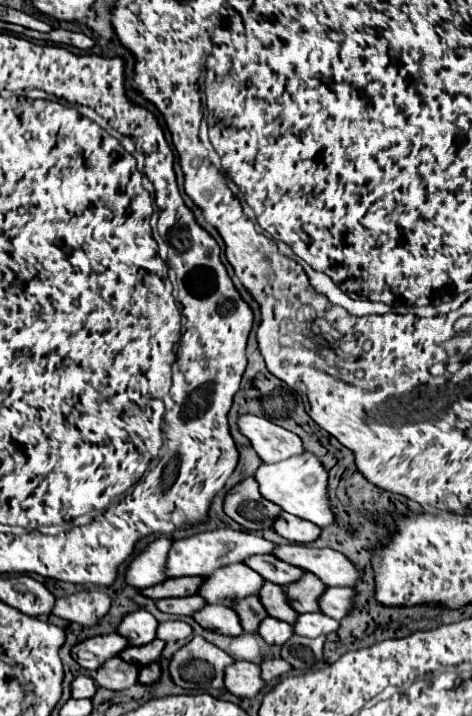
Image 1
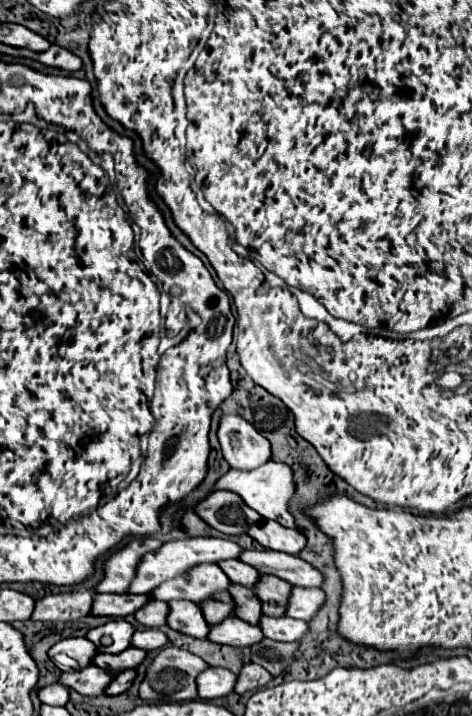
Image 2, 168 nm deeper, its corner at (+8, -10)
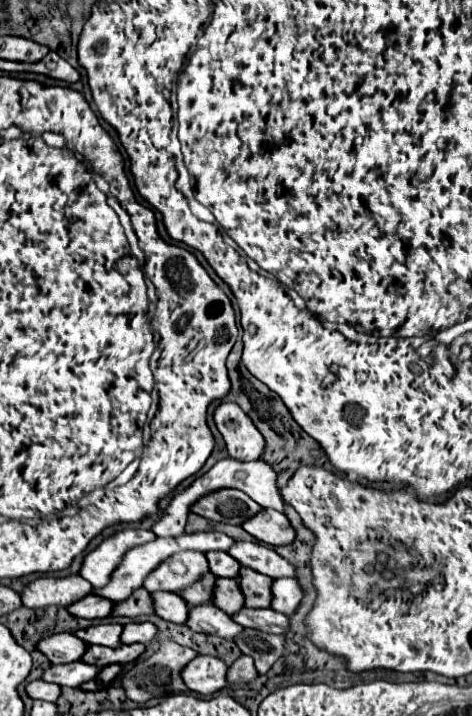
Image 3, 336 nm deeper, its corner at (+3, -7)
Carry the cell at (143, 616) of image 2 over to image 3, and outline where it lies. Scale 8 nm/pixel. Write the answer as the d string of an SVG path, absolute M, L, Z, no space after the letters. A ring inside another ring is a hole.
M143 587L133 591L133 595L117 605L113 605L113 611L111 615L113 617L137 617L137 615L147 615L147 613L153 613L153 601L151 601L151 595L149 591L145 591Z

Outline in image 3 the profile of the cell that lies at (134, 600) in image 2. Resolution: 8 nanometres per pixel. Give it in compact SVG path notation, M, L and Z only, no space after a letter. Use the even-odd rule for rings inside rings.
M93 593L85 595L85 599L79 599L77 603L73 603L73 607L67 607L67 611L73 617L83 617L83 619L103 619L109 617L109 611L113 609L113 601L97 597Z

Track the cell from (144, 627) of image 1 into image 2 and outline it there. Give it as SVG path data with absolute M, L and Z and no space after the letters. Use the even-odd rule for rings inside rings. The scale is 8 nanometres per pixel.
M110 620L104 626L92 628L86 636L92 640L98 648L98 652L108 652L108 654L118 654L124 652L126 648L132 646L132 634L134 626L126 620Z

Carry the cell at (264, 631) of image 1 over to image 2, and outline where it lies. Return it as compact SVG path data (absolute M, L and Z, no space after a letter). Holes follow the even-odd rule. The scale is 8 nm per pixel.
M232 616L226 618L220 626L212 626L208 640L218 644L230 644L230 646L254 646L264 640L264 634L260 626L246 624L244 620Z

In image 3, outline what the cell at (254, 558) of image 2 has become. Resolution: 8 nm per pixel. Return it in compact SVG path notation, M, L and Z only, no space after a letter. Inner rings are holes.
M235 541L233 547L227 551L233 559L237 559L243 567L249 567L253 571L259 571L271 579L277 577L293 577L295 567L285 561L281 555L277 555L271 547L261 543L249 543L249 541Z

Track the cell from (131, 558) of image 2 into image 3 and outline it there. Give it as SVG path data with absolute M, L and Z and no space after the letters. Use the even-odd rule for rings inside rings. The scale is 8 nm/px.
M121 529L115 535L103 539L93 551L89 551L83 559L79 575L87 579L95 589L107 585L113 569L121 563L123 553L143 545L147 541L153 541L153 531L147 529Z

